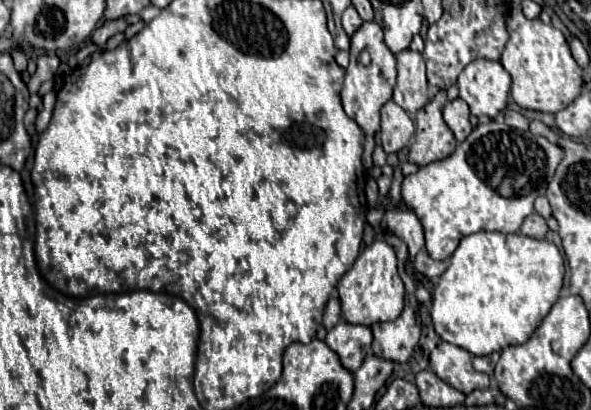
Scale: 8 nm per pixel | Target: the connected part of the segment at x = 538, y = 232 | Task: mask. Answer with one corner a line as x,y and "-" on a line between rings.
531,214
531,216
525,218
525,222
521,226
521,232
525,236
531,236
531,238
539,238
541,240
541,238
547,236
549,228
547,228
547,222
539,214

